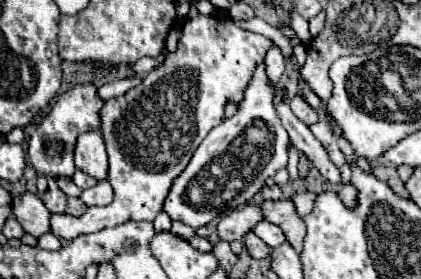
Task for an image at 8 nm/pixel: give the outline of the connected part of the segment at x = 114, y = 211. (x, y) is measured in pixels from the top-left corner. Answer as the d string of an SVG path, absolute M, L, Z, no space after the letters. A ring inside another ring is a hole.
M197 16L183 24L183 32L177 44L177 50L167 54L163 64L155 66L139 86L131 88L129 92L111 98L103 104L99 110L101 116L101 134L105 138L107 154L109 154L109 174L107 180L113 186L115 200L101 208L89 208L83 216L75 218L69 214L53 214L51 216L51 232L57 238L73 240L81 234L99 232L107 226L117 226L127 220L155 220L155 216L161 212L161 202L165 200L165 194L169 192L169 186L181 170L189 164L189 158L193 156L193 150L203 142L209 130L217 126L223 120L223 108L227 100L241 102L241 94L245 86L249 84L249 78L253 76L253 70L257 62L263 62L269 46L273 42L261 34L243 30L235 26L231 20L225 20L221 16ZM187 118L195 128L187 128Z

